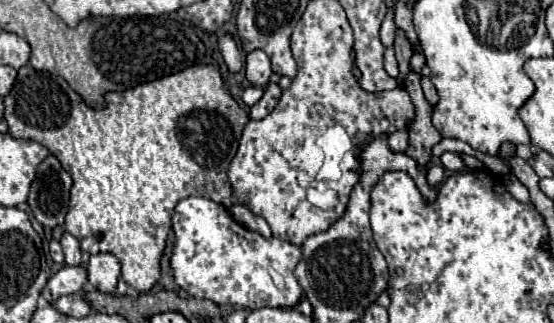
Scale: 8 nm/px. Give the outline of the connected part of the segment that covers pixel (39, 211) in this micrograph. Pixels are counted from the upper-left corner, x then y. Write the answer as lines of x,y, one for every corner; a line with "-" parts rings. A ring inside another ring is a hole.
49,156
41,162
27,200
37,222
49,228
63,224
71,186
73,178
63,170
55,156

